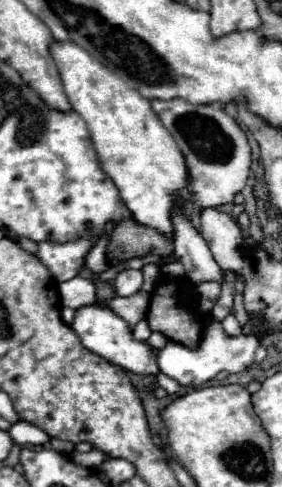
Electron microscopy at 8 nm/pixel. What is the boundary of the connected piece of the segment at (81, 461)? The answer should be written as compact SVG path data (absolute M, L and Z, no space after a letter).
M98 449L90 451L90 453L72 453L72 461L80 467L96 467L98 463L102 463L106 459L104 453L100 453Z

